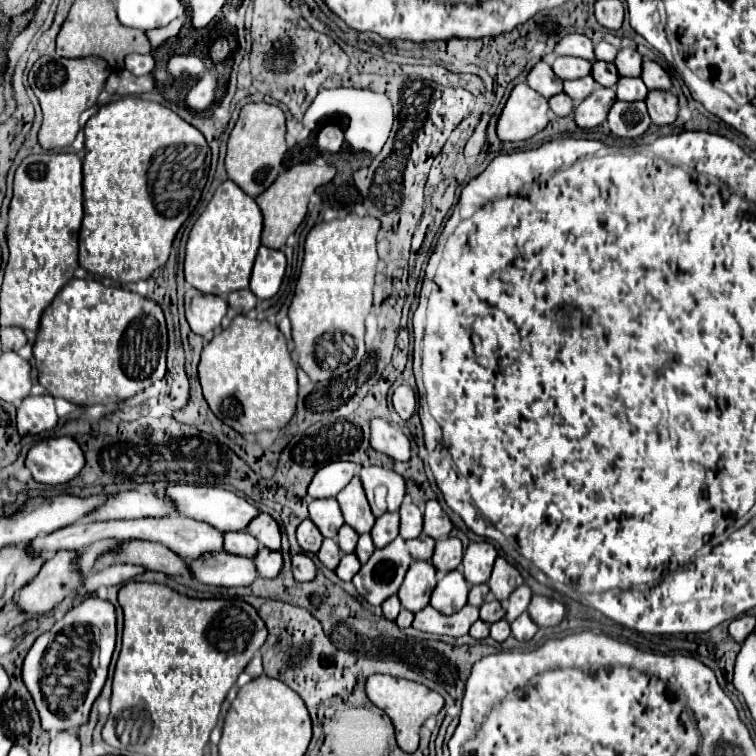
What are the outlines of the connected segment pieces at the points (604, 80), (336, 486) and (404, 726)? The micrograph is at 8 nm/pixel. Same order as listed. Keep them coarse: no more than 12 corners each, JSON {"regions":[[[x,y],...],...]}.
{"regions":[[[594,61],[592,77],[614,87],[620,75],[612,63]],[[332,461],[314,475],[308,497],[336,497],[358,465]],[[368,677],[366,695],[392,719],[398,747],[418,749],[418,731],[444,699],[420,683]]]}

